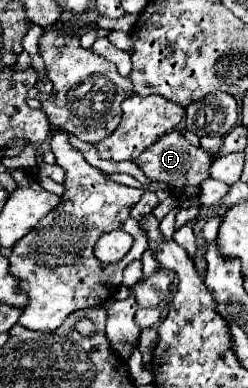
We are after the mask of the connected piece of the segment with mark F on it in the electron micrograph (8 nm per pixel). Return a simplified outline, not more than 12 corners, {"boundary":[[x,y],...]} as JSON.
{"boundary":[[180,132],[158,138],[136,160],[178,200],[200,192],[212,154]]}

